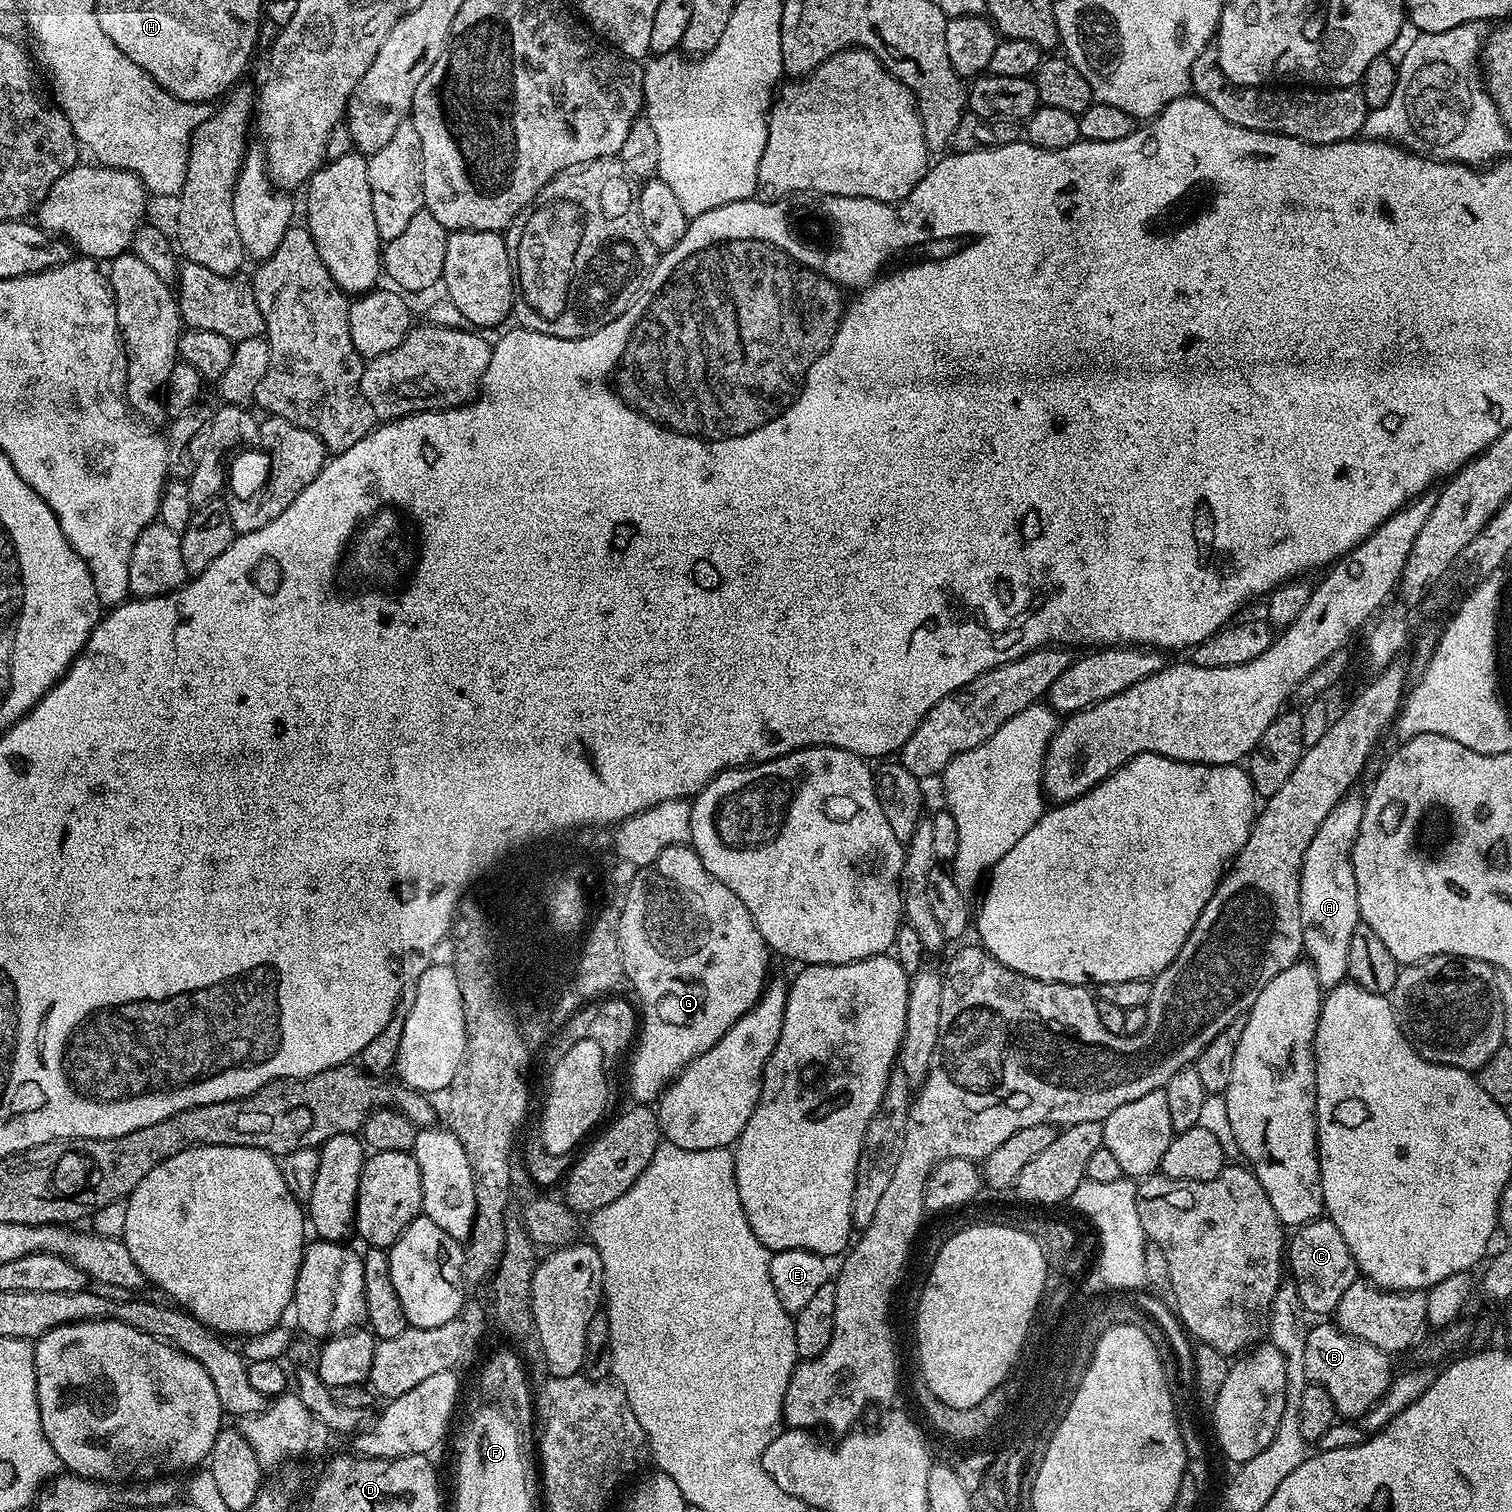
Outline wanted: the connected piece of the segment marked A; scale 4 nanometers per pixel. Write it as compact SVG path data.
M1349 794L1326 814L1322 826L1318 826L1318 834L1314 834L1310 846L1306 846L1304 865L1300 868L1300 913L1304 927L1304 950L1316 971L1321 989L1331 990L1337 984L1345 983L1348 975L1346 958L1350 954L1350 934L1361 924L1360 907L1358 906L1358 886L1354 882L1354 866L1352 865L1352 847L1358 838L1358 826L1362 826L1365 797Z

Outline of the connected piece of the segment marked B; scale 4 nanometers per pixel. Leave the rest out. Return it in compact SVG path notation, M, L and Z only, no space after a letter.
M1316 1322L1306 1334L1304 1369L1309 1384L1324 1387L1333 1399L1337 1413L1344 1418L1359 1418L1368 1413L1388 1393L1394 1379L1389 1353L1354 1338L1332 1322Z

